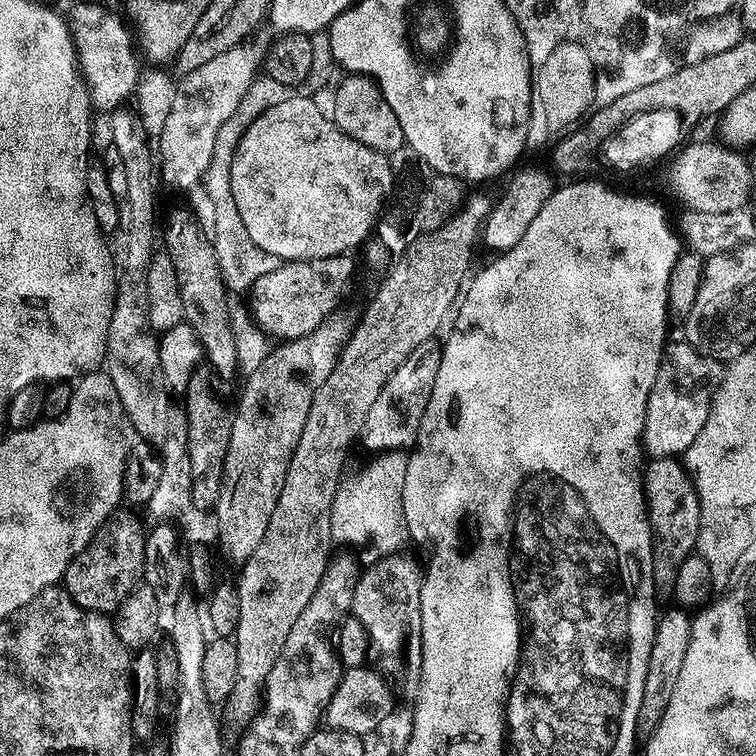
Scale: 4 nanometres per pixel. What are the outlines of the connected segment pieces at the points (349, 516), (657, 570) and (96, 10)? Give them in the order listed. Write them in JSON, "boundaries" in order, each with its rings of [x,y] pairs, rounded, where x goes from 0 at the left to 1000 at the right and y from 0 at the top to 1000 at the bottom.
{"boundaries":[[[[533,597],[504,598],[492,606],[492,611],[483,616],[478,624],[466,631],[451,634],[444,657],[439,665],[439,712],[446,721],[472,720],[474,724],[487,724],[489,729],[499,730],[503,738],[512,738],[528,731],[537,716],[537,680],[532,675],[532,643],[540,640],[537,632],[538,602]]],[[[890,604],[861,607],[853,615],[849,634],[857,688],[861,690],[862,701],[866,778],[872,790],[884,791],[889,788],[897,749],[919,729],[922,709],[926,705],[927,669],[914,631],[906,623],[903,612]]],[[[106,5],[93,20],[95,54],[101,62],[101,79],[106,85],[106,98],[111,110],[116,112],[116,127],[122,132],[122,142],[128,149],[147,149],[149,144],[160,142],[179,123],[180,114],[188,97],[188,79],[183,73],[181,60],[177,57],[177,42],[168,30],[163,32],[148,16],[142,16],[132,5]]]]}

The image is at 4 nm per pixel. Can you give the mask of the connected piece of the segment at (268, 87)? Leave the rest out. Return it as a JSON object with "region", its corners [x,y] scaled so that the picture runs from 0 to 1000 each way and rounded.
{"region":[[[345,98],[325,119],[320,135],[315,135],[315,143],[299,161],[294,161],[294,172],[288,172],[288,183],[283,188],[283,206],[278,209],[276,222],[272,225],[267,253],[275,258],[275,265],[280,269],[280,302],[283,306],[283,320],[304,320],[304,323],[323,323],[331,315],[329,306],[325,304],[324,295],[320,294],[320,283],[315,283],[315,271],[310,269],[310,251],[304,241],[304,220],[307,206],[312,201],[315,188],[320,183],[323,173],[336,161],[336,156],[345,153],[357,140],[368,140],[368,135],[377,132],[384,126],[382,112],[376,111],[360,98]]]}

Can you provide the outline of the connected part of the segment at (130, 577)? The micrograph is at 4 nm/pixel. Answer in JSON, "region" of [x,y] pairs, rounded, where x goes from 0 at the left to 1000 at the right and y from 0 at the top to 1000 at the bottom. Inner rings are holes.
{"region":[[[149,681],[148,687],[143,688],[127,702],[124,712],[114,722],[114,728],[108,728],[108,733],[103,733],[98,738],[98,743],[93,743],[93,749],[85,757],[82,769],[85,782],[89,783],[90,790],[103,803],[110,804],[114,810],[152,811],[159,800],[164,798],[164,792],[187,771],[190,759],[193,704],[192,700],[185,700],[185,693],[177,684],[159,681]]]}

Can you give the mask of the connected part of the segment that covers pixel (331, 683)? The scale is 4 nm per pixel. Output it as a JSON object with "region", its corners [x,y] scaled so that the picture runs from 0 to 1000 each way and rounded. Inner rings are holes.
{"region":[[[446,734],[429,755],[421,780],[410,791],[405,807],[389,823],[362,886],[349,899],[347,935],[337,948],[336,971],[352,981],[362,981],[372,992],[396,991],[413,975],[425,956],[434,929],[452,893],[446,864],[434,853],[433,836],[446,829],[464,811],[474,771],[474,750],[460,735]]]}

